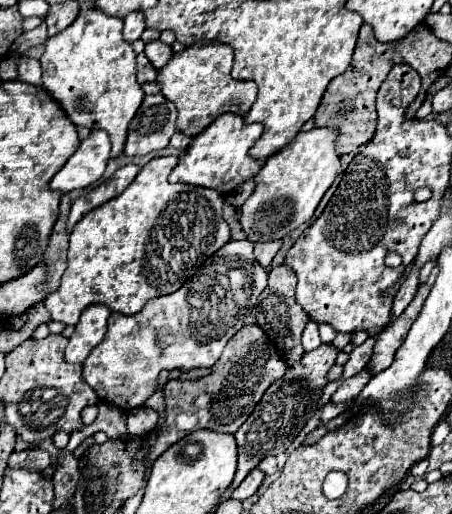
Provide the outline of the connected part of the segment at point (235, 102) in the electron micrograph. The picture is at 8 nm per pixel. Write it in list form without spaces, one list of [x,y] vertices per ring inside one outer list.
[[[207,41],[207,43],[197,43],[191,47],[185,47],[185,51],[175,53],[169,63],[159,69],[157,73],[157,83],[161,87],[161,95],[165,95],[165,99],[169,99],[171,103],[175,103],[179,115],[177,115],[177,129],[185,135],[199,135],[205,127],[209,127],[219,115],[223,113],[235,113],[235,115],[245,115],[251,105],[257,99],[257,85],[253,81],[235,81],[231,77],[231,67],[233,67],[233,49],[215,41]]]

